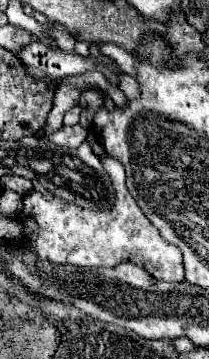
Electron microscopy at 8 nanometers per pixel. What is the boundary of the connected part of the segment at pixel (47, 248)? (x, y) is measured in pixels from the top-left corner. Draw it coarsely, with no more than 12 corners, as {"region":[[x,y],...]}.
{"region":[[125,187],[109,211],[33,189],[21,245],[83,267],[131,261],[181,281],[181,251],[163,241]]}

